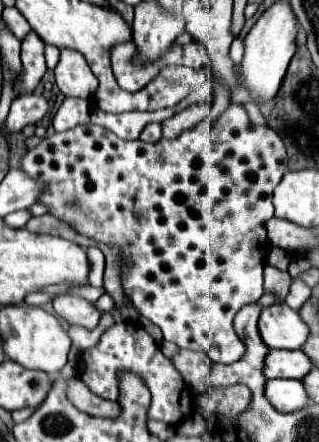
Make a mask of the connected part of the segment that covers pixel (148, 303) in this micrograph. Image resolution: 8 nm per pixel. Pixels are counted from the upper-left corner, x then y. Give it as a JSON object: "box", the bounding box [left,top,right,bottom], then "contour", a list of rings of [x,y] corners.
{"box":[20,103,286,364],"contour":[[[230,103],[228,109],[216,119],[216,121],[200,121],[192,129],[186,129],[176,139],[160,139],[158,143],[144,143],[140,139],[136,141],[124,141],[116,137],[112,131],[100,127],[100,125],[78,125],[74,129],[68,129],[64,133],[56,133],[52,137],[44,137],[40,145],[26,151],[20,159],[20,171],[24,171],[34,181],[46,185],[42,195],[38,197],[38,203],[48,207],[48,213],[64,223],[68,223],[76,233],[94,239],[96,243],[114,245],[122,251],[122,263],[120,263],[120,283],[132,305],[138,309],[138,313],[152,323],[156,323],[166,341],[176,343],[178,347],[188,347],[196,351],[208,353],[208,357],[216,363],[231,364],[240,361],[246,353],[244,343],[236,334],[233,327],[234,315],[250,303],[256,303],[262,297],[262,283],[264,283],[264,263],[268,255],[268,237],[266,237],[266,221],[274,217],[274,205],[272,205],[272,191],[280,183],[282,175],[286,173],[286,147],[282,139],[270,129],[270,127],[256,127],[250,123],[248,113],[242,105]]]}

